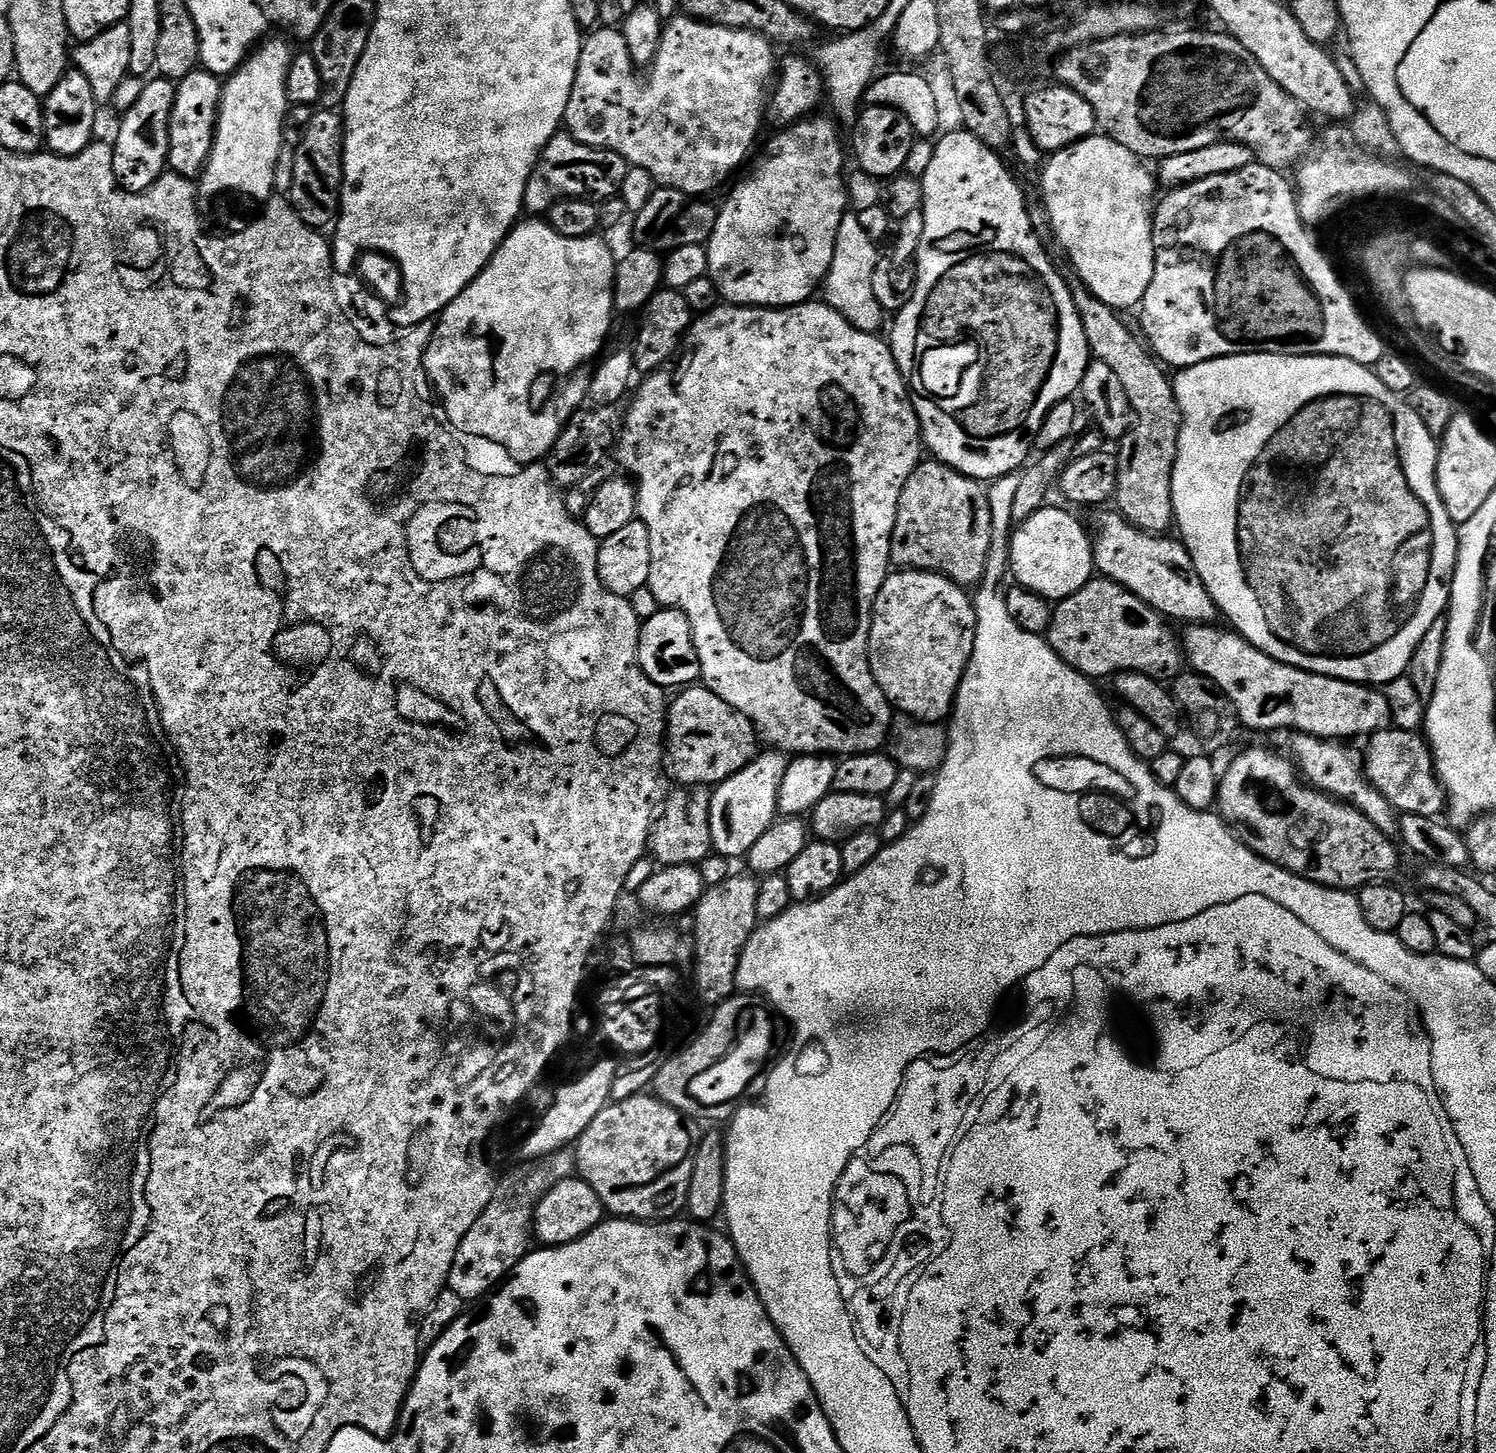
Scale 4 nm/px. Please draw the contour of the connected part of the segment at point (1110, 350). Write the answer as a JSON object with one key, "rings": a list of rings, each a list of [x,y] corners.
{"rings":[[[1073,283],[1071,290],[1074,306],[1082,318],[1082,330],[1086,330],[1089,353],[1114,370],[1132,407],[1132,428],[1118,444],[1120,466],[1115,507],[1138,530],[1153,534],[1167,533],[1167,528],[1173,527],[1176,518],[1172,475],[1180,437],[1180,407],[1173,381],[1163,372],[1165,369],[1161,361],[1149,351],[1145,341],[1137,333],[1136,337],[1120,321],[1121,313],[1117,309],[1103,304],[1085,284]]]}

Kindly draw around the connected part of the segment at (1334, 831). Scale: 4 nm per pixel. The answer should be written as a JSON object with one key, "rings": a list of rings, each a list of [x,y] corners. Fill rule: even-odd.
{"rings":[[[1252,748],[1249,752],[1242,753],[1228,769],[1223,769],[1218,801],[1219,815],[1233,829],[1249,828],[1260,835],[1245,835],[1244,845],[1259,852],[1264,860],[1269,860],[1304,880],[1321,884],[1324,888],[1359,890],[1368,884],[1378,884],[1392,878],[1400,864],[1400,856],[1396,853],[1397,845],[1388,841],[1391,840],[1389,835],[1378,830],[1378,826],[1374,826],[1370,818],[1363,816],[1351,804],[1326,796],[1311,786],[1305,787],[1295,763],[1277,752],[1271,752],[1268,748]],[[1271,828],[1272,837],[1264,836]]]}

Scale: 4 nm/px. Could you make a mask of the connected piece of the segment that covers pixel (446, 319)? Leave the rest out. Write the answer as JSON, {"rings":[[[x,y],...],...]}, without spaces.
{"rings":[[[528,218],[523,222],[517,223],[516,227],[508,233],[507,238],[500,243],[499,250],[493,254],[492,261],[481,270],[476,277],[469,282],[468,285],[462,290],[462,294],[458,294],[458,298],[454,298],[454,302],[450,302],[444,307],[443,312],[440,313],[438,319],[435,321],[436,328],[431,329],[432,341],[428,343],[428,349],[424,352],[424,372],[428,375],[428,382],[432,385],[439,401],[444,405],[448,421],[455,426],[458,430],[462,430],[462,434],[470,434],[477,436],[479,440],[485,441],[489,444],[496,445],[497,449],[503,450],[507,455],[511,456],[513,461],[519,462],[521,465],[527,466],[543,461],[544,455],[551,453],[556,447],[556,439],[560,437],[560,431],[568,425],[568,419],[581,411],[583,400],[589,399],[588,387],[592,381],[592,374],[594,365],[597,363],[598,357],[605,351],[606,341],[609,339],[608,331],[612,328],[612,316],[614,317],[614,305],[612,302],[612,291],[614,290],[614,274],[616,273],[616,262],[618,259],[617,253],[612,253],[612,248],[604,240],[599,240],[599,235],[593,234],[591,236],[583,236],[582,238],[566,238],[562,234],[554,231],[549,224],[540,218]]]}

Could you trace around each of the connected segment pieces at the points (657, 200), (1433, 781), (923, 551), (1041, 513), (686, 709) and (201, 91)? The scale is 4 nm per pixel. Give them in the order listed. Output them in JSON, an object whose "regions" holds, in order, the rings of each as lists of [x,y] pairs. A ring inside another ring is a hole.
{"regions":[[[[657,187],[656,193],[646,202],[642,211],[635,213],[636,244],[648,249],[649,252],[667,254],[678,246],[707,245],[708,239],[714,234],[716,225],[717,205],[704,198],[687,196],[673,188]]],[[[1389,726],[1380,729],[1379,732],[1373,732],[1367,744],[1368,752],[1366,748],[1363,753],[1363,773],[1369,782],[1391,802],[1397,813],[1409,812],[1436,818],[1441,815],[1440,811],[1445,811],[1444,785],[1436,774],[1436,761],[1432,749],[1420,732]]],[[[928,458],[920,463],[914,474],[910,474],[902,490],[902,498],[898,498],[898,514],[892,535],[892,564],[900,570],[937,572],[939,576],[953,580],[965,590],[979,585],[984,578],[990,546],[994,539],[992,504],[988,501],[988,492],[984,488],[987,487],[981,481],[972,480],[935,458]]],[[[1045,506],[1015,529],[1010,539],[1010,576],[1017,585],[1059,602],[1073,596],[1094,576],[1093,537],[1067,512],[1069,509]]],[[[689,686],[679,693],[676,701],[671,701],[666,712],[666,756],[670,761],[670,772],[680,779],[684,786],[715,786],[726,778],[738,774],[758,755],[756,728],[741,714],[734,710],[718,694],[703,686]]],[[[197,70],[178,81],[174,110],[170,114],[170,150],[168,168],[195,181],[204,171],[216,137],[216,119],[220,117],[221,77],[213,72]]]]}

